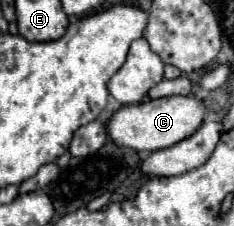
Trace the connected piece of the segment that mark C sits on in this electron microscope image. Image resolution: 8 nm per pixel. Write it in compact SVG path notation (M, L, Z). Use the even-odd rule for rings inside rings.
M164 97L116 109L106 121L106 127L110 139L118 147L128 147L134 151L158 151L190 137L200 127L204 113L206 105L194 97Z

